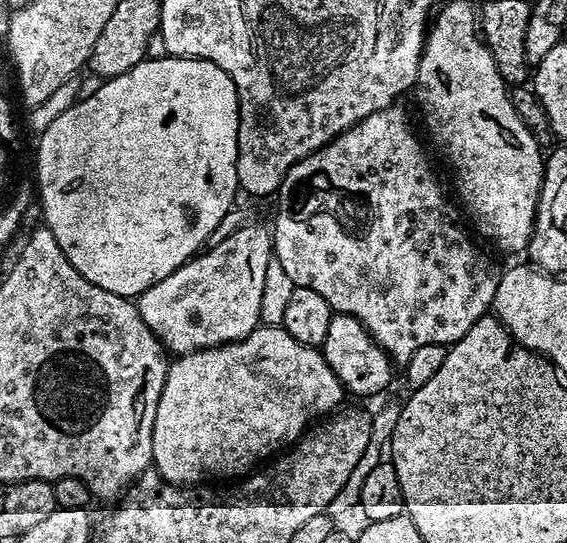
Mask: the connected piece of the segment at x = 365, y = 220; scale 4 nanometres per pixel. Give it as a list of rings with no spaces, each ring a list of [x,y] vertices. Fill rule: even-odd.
[[[391,106],[376,114],[368,114],[368,118],[353,124],[349,130],[339,134],[323,148],[317,148],[313,154],[296,162],[288,170],[288,174],[284,174],[282,185],[276,193],[278,213],[274,216],[274,224],[272,223],[272,256],[277,267],[282,268],[288,278],[292,278],[295,288],[316,290],[316,294],[320,294],[320,298],[324,298],[324,302],[328,302],[328,306],[335,313],[343,312],[359,320],[368,330],[370,337],[386,351],[391,361],[395,365],[405,366],[408,358],[412,358],[412,354],[416,354],[420,346],[449,346],[464,338],[464,334],[472,330],[474,323],[491,311],[499,273],[494,272],[493,266],[482,257],[481,250],[470,241],[469,234],[462,229],[462,224],[458,221],[458,216],[454,213],[454,208],[450,205],[450,200],[446,197],[417,134],[410,129],[410,120],[406,117],[405,110],[398,107]]]

